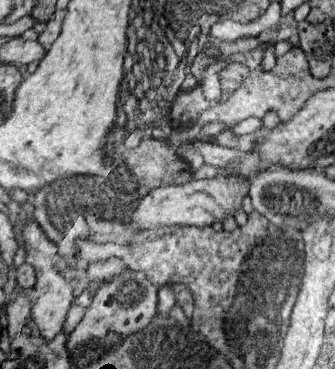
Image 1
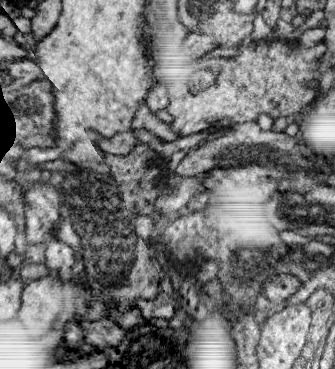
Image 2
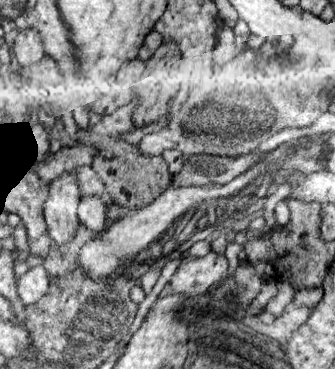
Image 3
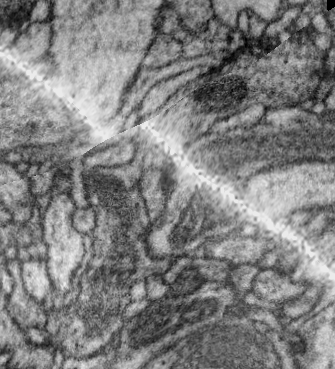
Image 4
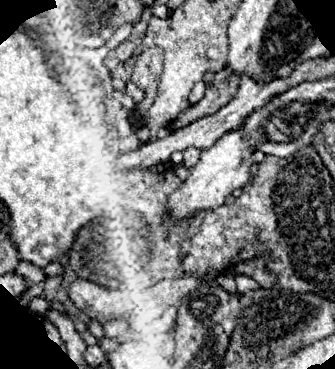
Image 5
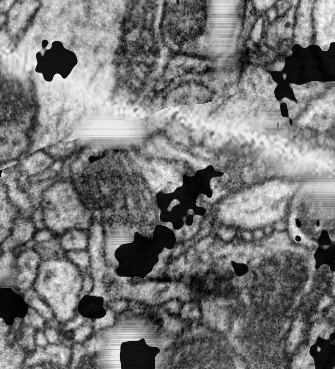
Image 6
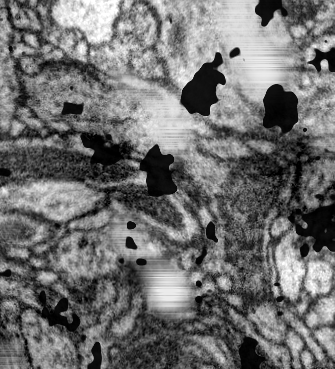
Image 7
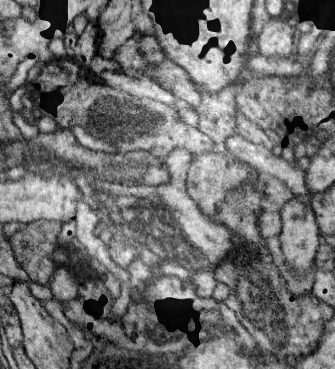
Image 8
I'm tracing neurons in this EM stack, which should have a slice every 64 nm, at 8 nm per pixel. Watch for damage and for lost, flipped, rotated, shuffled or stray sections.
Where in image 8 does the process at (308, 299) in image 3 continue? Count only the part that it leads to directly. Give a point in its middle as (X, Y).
(42, 293)

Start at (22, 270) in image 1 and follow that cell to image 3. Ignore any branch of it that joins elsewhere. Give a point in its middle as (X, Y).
(92, 211)

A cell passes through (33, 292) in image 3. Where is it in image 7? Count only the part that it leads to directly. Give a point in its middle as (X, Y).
(318, 282)

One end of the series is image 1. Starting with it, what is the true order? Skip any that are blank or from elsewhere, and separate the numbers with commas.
1, 5, 6, 2, 7, 4, 8, 3

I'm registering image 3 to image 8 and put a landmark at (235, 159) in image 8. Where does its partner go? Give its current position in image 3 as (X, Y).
(125, 155)

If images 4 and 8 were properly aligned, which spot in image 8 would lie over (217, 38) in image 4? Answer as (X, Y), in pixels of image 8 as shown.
(100, 48)

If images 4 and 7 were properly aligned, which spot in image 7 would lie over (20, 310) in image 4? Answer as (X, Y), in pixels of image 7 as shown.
(334, 305)

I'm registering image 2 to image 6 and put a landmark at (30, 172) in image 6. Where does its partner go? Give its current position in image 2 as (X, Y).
(17, 179)

